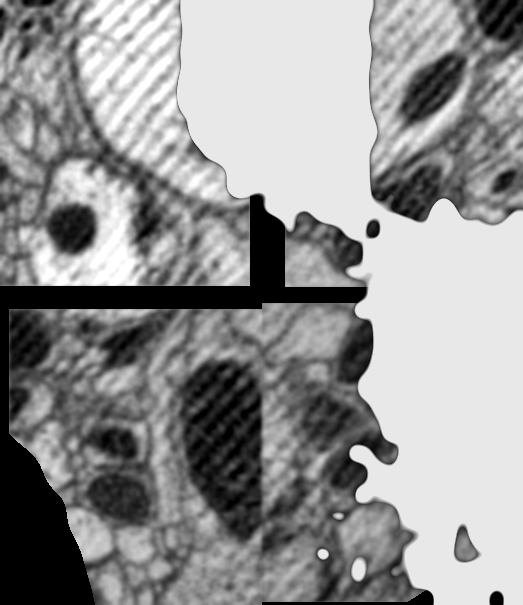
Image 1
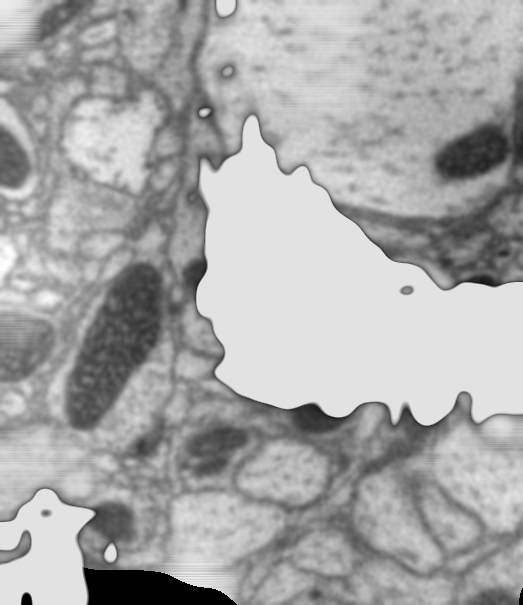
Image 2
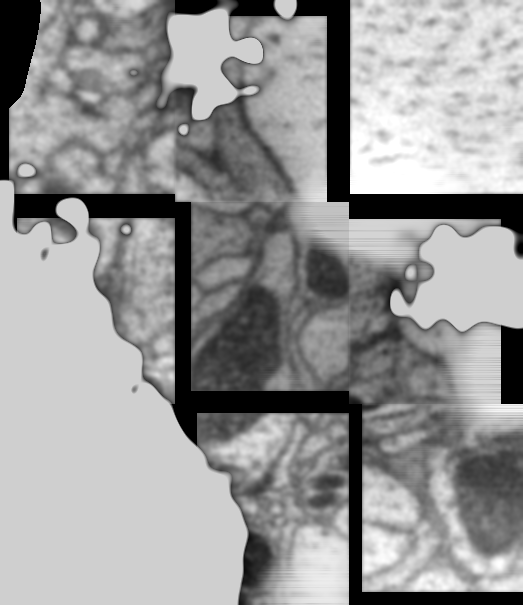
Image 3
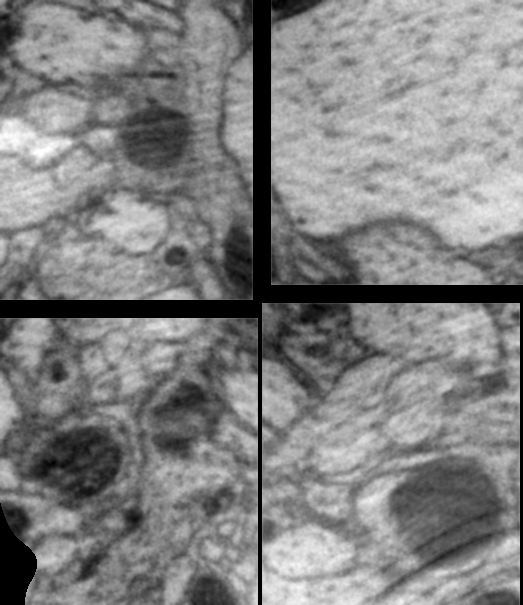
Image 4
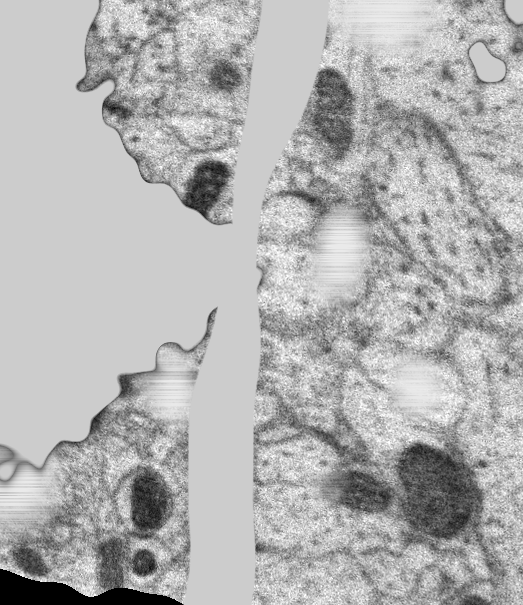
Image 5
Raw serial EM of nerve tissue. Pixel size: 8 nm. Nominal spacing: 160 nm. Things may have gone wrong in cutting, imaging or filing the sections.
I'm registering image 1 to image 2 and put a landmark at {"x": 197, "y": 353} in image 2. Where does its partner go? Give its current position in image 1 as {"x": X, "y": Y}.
{"x": 298, "y": 381}

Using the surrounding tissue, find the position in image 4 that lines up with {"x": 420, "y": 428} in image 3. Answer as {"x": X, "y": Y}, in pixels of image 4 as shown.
{"x": 371, "y": 479}

